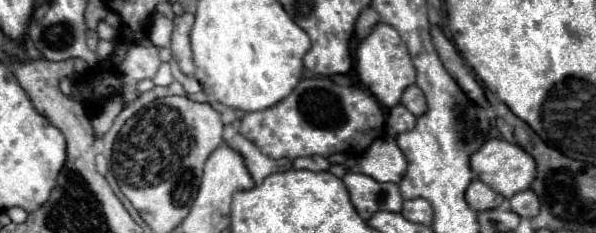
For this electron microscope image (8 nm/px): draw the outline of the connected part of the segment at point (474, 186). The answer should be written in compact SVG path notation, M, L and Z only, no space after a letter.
M472 180L466 190L466 202L476 212L496 208L502 200L504 198L500 194L496 194L490 186L484 186L484 182L480 182L480 180Z

